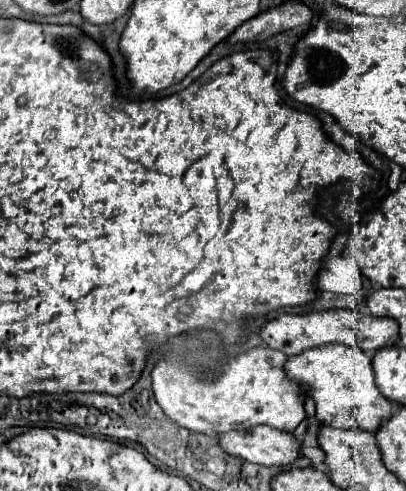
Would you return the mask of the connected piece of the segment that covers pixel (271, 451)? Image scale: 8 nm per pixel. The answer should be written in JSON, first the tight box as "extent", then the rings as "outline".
{"extent":[218,425,300,465],"outline":[[[256,425],[250,431],[228,431],[218,435],[220,447],[234,457],[258,465],[288,465],[300,455],[300,443],[292,433]]]}

